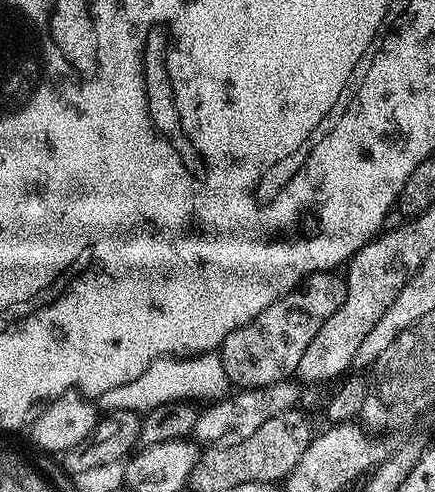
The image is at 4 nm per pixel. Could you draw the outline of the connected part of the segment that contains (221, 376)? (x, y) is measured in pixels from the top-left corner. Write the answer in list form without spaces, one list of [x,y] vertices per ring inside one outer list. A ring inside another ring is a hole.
[[[212,351],[193,357],[159,357],[145,371],[141,371],[141,375],[133,379],[133,383],[121,383],[121,387],[105,391],[105,395],[98,397],[97,405],[103,411],[116,409],[144,415],[163,404],[222,401],[228,393],[229,382],[223,361],[219,358],[218,352]]]

